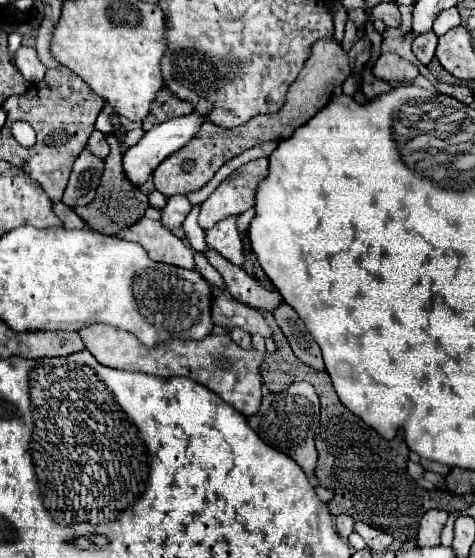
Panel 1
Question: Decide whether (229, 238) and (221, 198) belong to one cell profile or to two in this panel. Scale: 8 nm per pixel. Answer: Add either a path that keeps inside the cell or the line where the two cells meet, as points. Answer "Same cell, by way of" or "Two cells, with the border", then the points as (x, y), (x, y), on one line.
Two cells, with the border (205, 232), (208, 231), (208, 229), (212, 229), (214, 225), (217, 225), (224, 219), (234, 218), (235, 216), (237, 216)

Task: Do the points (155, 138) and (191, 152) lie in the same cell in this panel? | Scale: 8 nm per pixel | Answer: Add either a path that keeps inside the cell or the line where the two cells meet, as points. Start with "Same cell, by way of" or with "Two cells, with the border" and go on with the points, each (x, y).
Two cells, with the border (152, 176), (156, 167), (172, 155), (172, 153), (182, 149), (186, 143), (189, 143), (198, 132), (199, 126), (202, 126), (203, 122), (205, 122)

